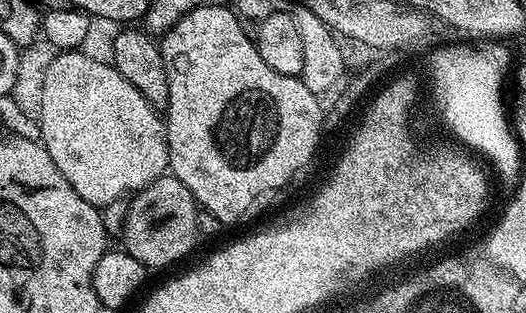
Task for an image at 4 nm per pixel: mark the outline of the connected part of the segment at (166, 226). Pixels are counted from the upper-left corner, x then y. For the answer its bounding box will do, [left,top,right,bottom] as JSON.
[121,174,200,270]

